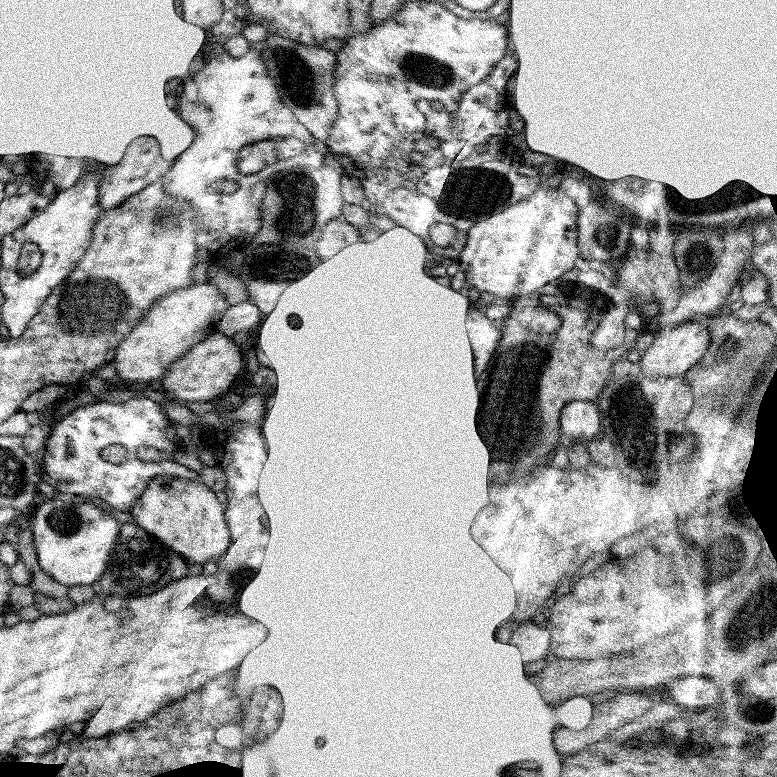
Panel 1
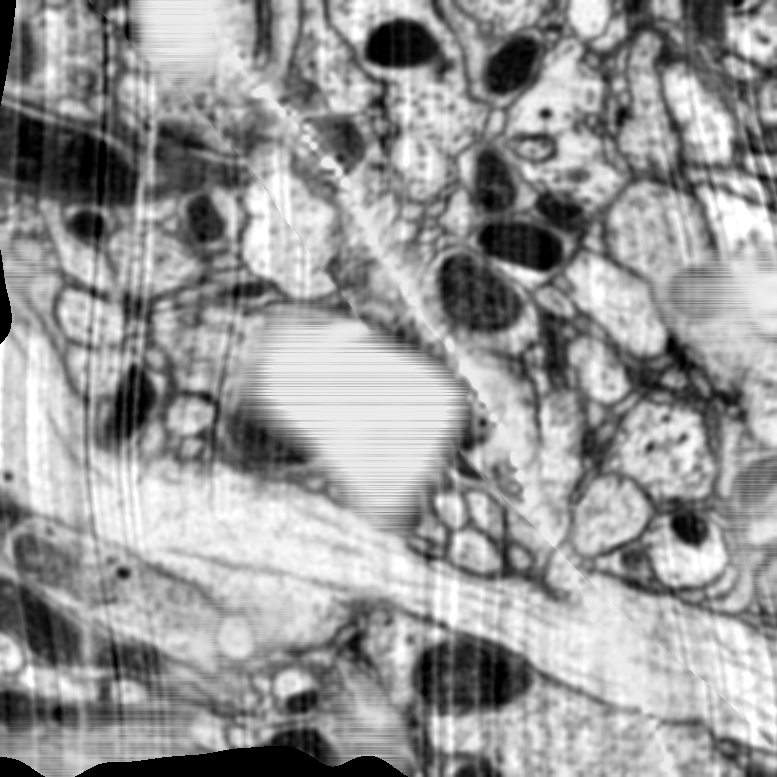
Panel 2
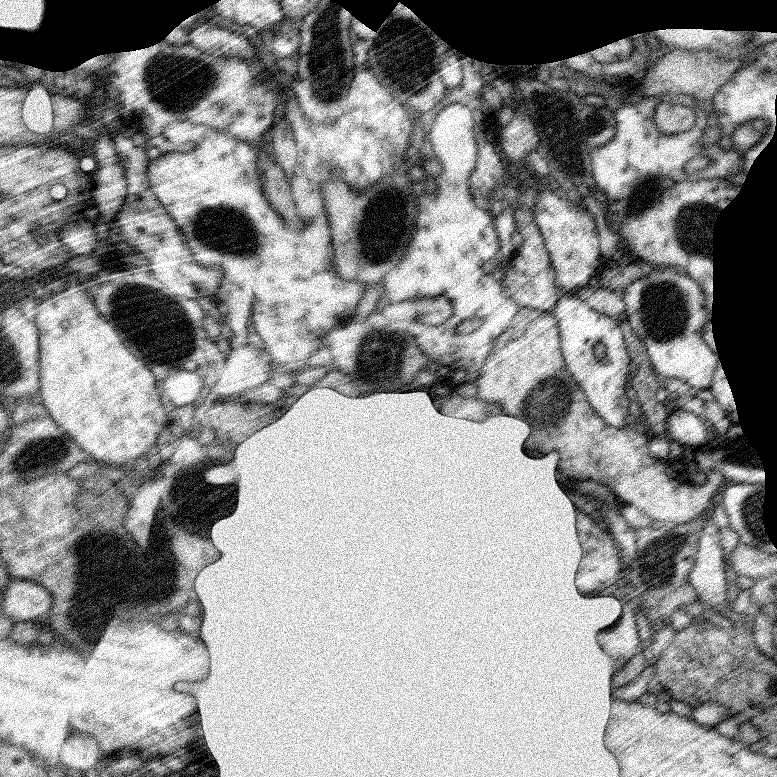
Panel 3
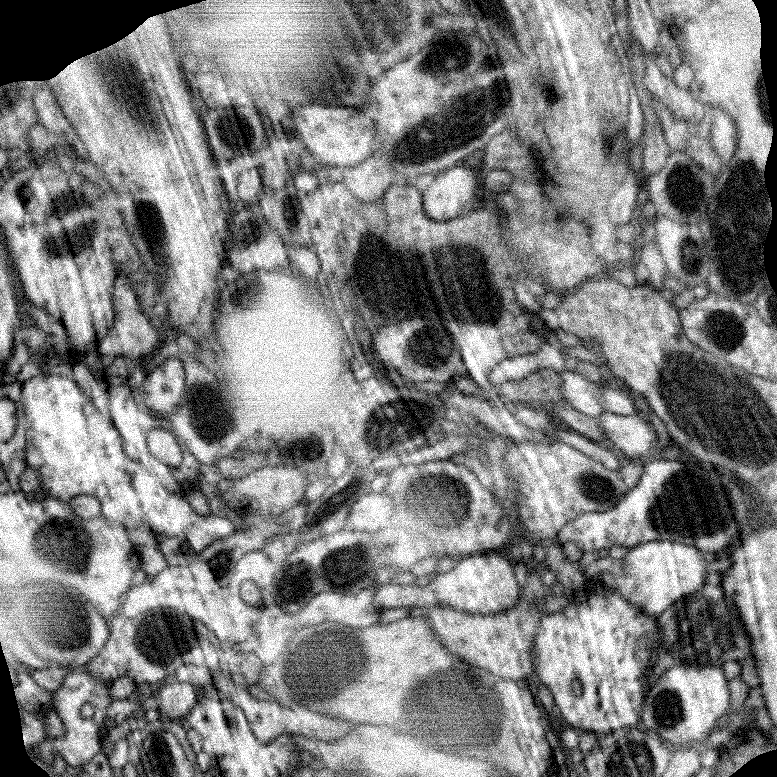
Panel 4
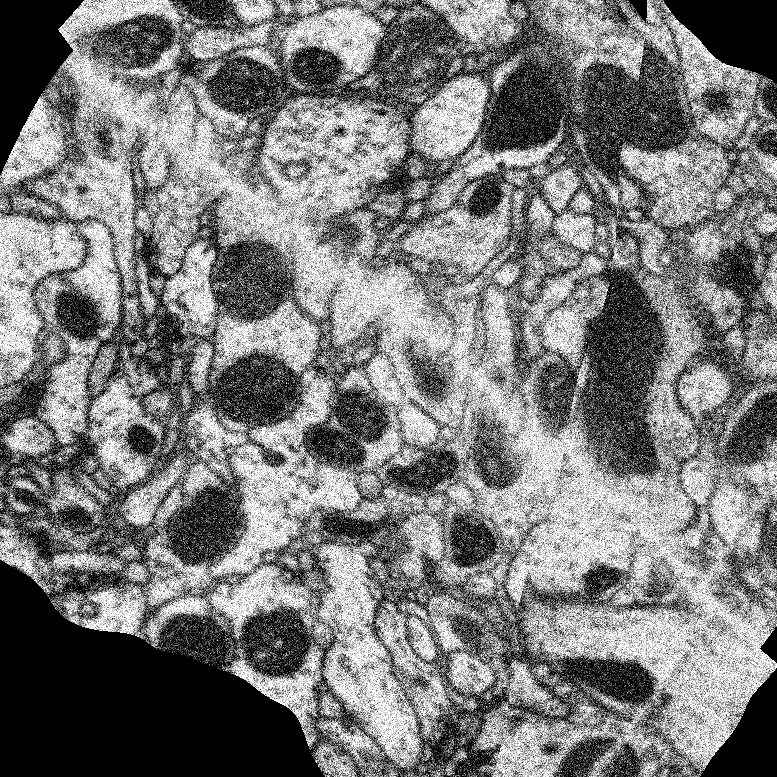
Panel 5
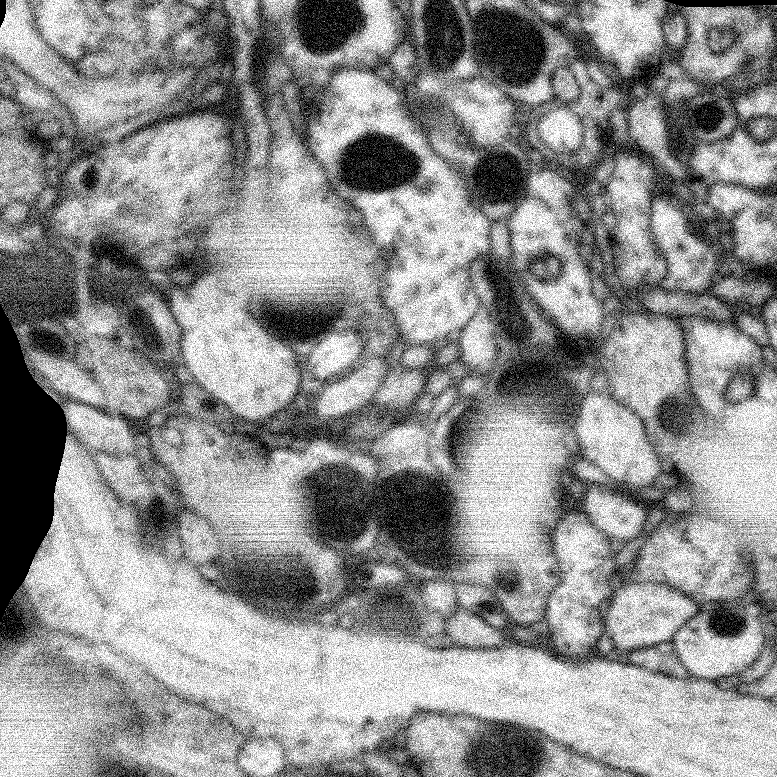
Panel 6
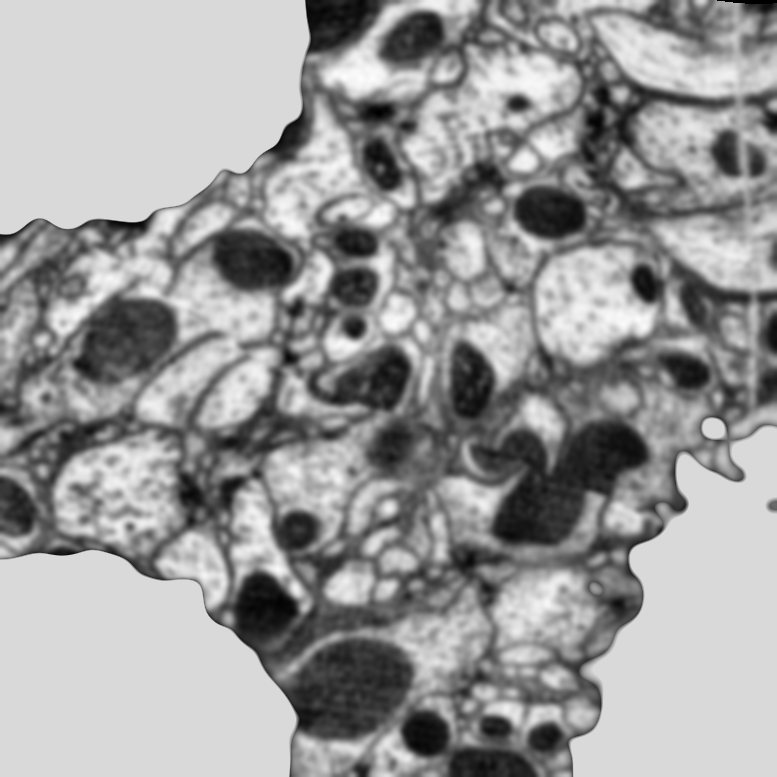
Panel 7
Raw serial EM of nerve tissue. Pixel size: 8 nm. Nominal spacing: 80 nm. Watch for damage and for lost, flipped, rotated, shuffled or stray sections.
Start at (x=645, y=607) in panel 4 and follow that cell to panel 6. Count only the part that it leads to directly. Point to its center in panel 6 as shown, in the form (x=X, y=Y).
(x=645, y=614)

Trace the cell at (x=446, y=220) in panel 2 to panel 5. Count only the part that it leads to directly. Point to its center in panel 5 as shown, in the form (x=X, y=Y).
(x=415, y=425)

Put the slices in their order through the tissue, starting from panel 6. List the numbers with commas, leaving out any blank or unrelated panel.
6, 2, 3, 1, 7, 4, 5

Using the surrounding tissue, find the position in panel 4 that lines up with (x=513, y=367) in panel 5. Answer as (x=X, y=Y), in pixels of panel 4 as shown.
(x=447, y=389)

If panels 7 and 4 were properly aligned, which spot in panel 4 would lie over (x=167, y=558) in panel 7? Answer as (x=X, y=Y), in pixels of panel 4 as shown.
(x=645, y=609)

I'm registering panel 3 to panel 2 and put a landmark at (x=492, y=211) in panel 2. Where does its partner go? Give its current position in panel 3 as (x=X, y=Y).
(x=374, y=380)

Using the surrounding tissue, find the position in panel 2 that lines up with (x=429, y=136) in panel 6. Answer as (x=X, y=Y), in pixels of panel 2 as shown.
(x=461, y=23)

